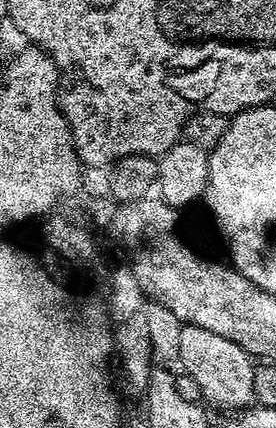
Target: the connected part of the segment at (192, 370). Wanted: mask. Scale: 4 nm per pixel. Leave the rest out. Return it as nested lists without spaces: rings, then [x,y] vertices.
[[[181,324],[178,335],[178,365],[194,383],[198,383],[200,396],[206,402],[217,405],[228,411],[243,411],[254,402],[254,371],[256,365],[253,358],[238,343],[230,339],[222,339],[222,335],[214,335],[206,327]]]

